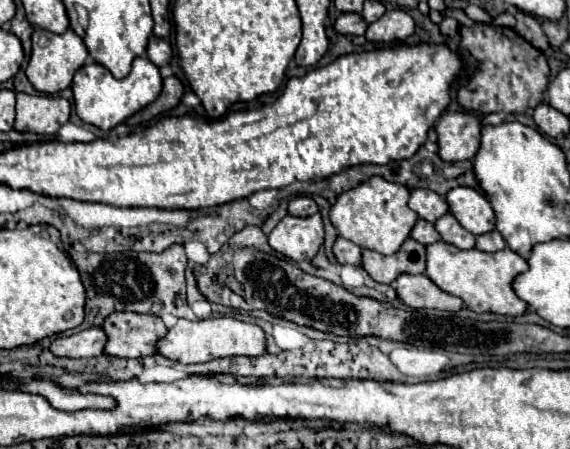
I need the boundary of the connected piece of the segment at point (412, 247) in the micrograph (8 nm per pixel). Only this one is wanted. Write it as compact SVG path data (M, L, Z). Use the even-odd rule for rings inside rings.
M408 238L392 256L364 250L362 268L370 274L372 280L382 284L392 284L400 274L422 274L426 270L426 246Z

